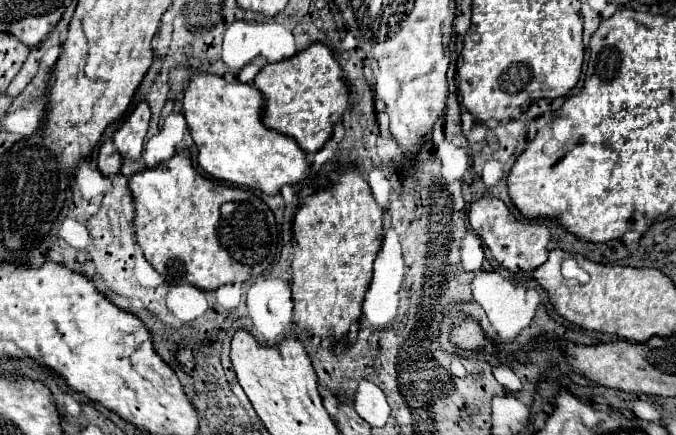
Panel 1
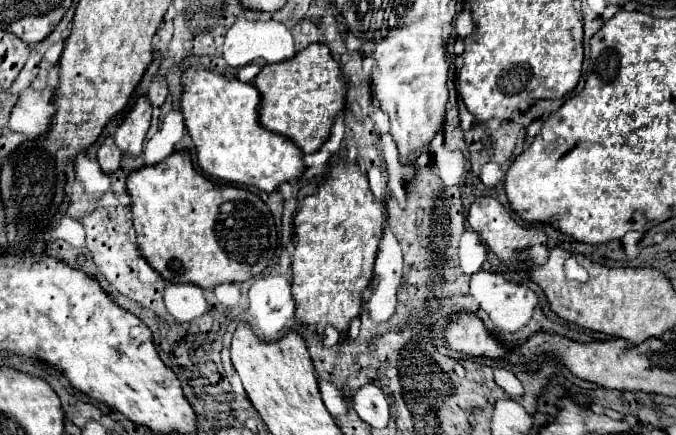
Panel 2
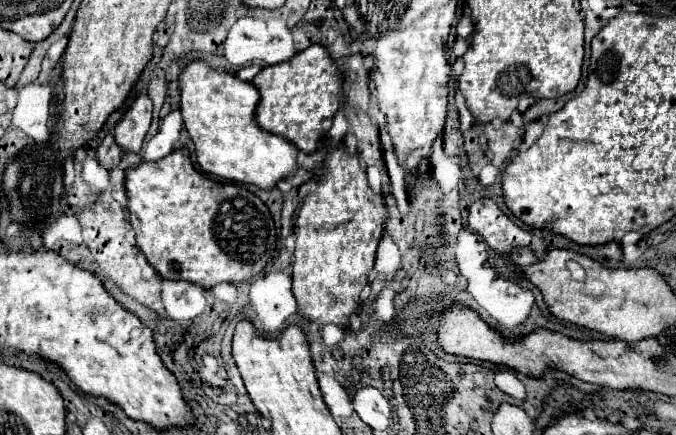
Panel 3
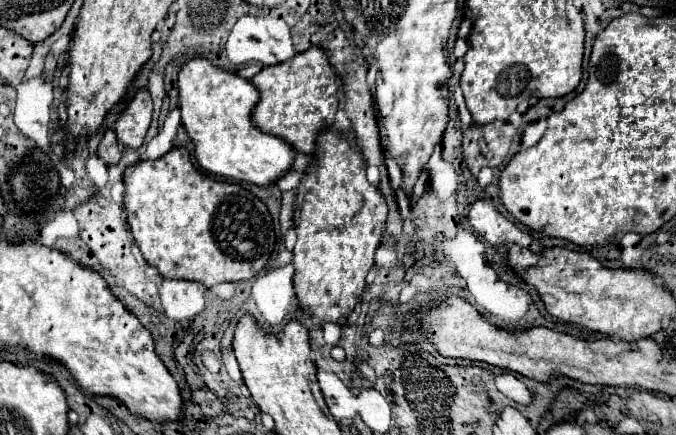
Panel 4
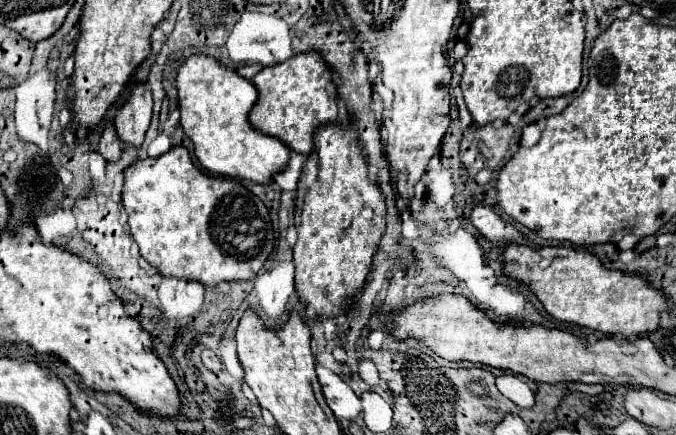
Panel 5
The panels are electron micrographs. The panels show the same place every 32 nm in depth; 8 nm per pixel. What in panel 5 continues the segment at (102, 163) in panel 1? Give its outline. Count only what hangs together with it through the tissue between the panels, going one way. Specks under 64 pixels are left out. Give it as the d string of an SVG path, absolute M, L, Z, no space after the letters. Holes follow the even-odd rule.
M106 122L106 128L100 136L100 144L98 144L98 152L110 160L110 162L116 162L122 154L122 146L120 146L120 138L116 134L116 128L112 122Z

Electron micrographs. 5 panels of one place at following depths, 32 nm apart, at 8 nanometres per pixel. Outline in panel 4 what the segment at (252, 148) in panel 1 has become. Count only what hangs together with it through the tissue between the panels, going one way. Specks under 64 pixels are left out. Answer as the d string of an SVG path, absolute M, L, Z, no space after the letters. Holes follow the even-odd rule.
M208 58L188 60L178 74L182 126L194 142L198 164L216 176L268 186L290 170L294 148L272 134L260 132L252 124L252 108L258 102L258 90L250 80L240 78L236 72L218 68Z

